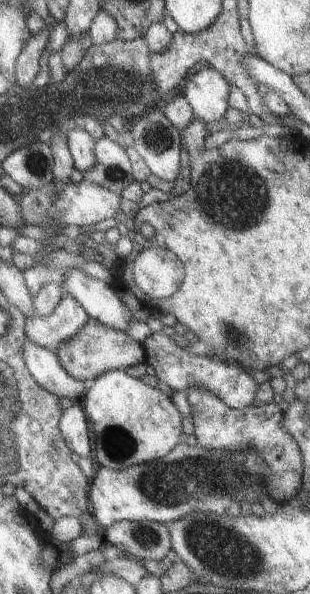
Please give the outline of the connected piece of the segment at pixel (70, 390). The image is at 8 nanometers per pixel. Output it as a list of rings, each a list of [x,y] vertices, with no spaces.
[[[28,335],[25,339],[25,361],[29,371],[45,389],[56,392],[62,398],[69,397],[82,401],[90,383],[78,380],[68,373],[62,364],[59,353],[36,344]]]

